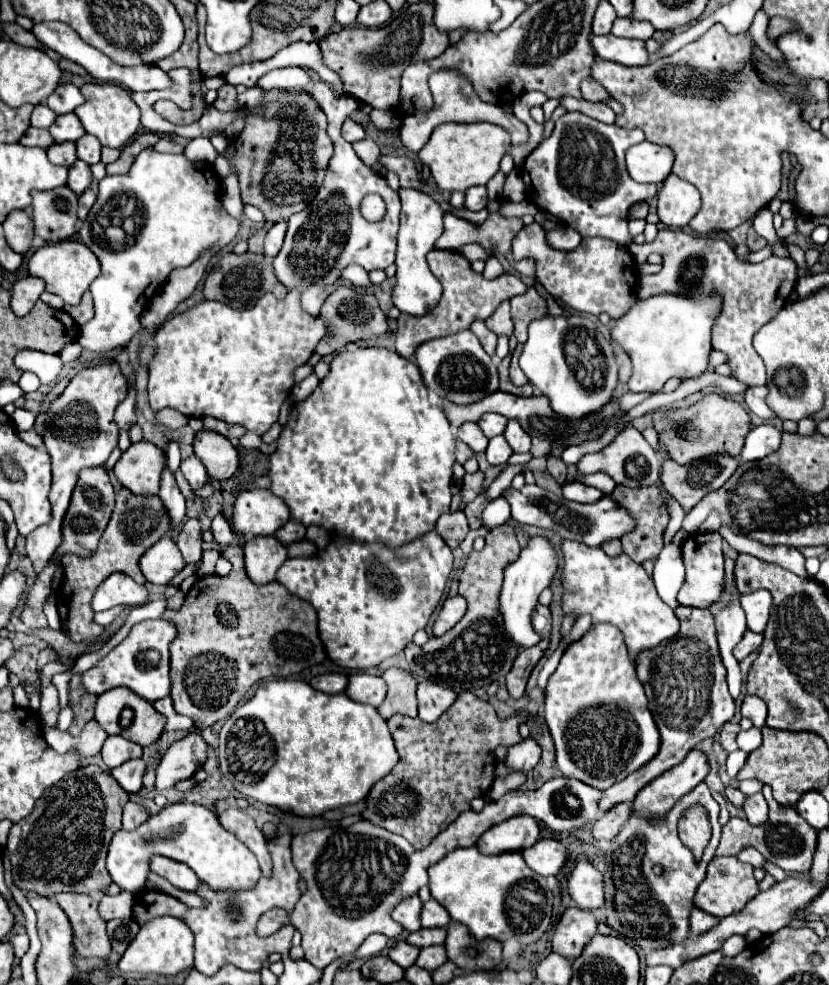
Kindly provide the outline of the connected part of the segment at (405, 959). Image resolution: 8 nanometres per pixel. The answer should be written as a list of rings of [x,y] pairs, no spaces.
[[[399,941],[395,947],[389,949],[389,957],[391,957],[397,965],[401,965],[403,969],[411,967],[411,965],[417,961],[417,955],[419,955],[419,949],[413,947],[413,945],[409,945],[407,941]]]

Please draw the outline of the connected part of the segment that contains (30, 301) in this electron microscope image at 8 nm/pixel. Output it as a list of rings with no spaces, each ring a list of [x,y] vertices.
[[[25,277],[25,279],[19,279],[15,281],[13,289],[11,289],[11,309],[15,315],[27,315],[33,305],[37,303],[39,295],[45,291],[45,283],[43,279],[39,277]]]

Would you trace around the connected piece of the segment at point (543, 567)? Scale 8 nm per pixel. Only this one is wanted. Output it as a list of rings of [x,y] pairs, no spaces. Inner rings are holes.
[[[543,537],[529,539],[529,543],[521,551],[519,559],[505,569],[505,581],[503,581],[501,595],[499,595],[499,613],[503,619],[503,627],[505,627],[507,635],[511,637],[511,641],[517,645],[517,649],[529,649],[541,641],[541,637],[535,633],[535,629],[531,625],[531,613],[537,605],[539,593],[545,587],[549,587],[549,583],[555,575],[555,569],[557,569],[557,555],[555,555],[551,543]]]

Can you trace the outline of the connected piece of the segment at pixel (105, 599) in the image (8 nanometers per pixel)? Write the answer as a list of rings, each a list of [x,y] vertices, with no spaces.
[[[113,573],[95,591],[91,607],[93,611],[105,611],[115,605],[137,607],[137,605],[145,605],[147,601],[149,601],[149,593],[143,585],[137,585],[125,573]]]

